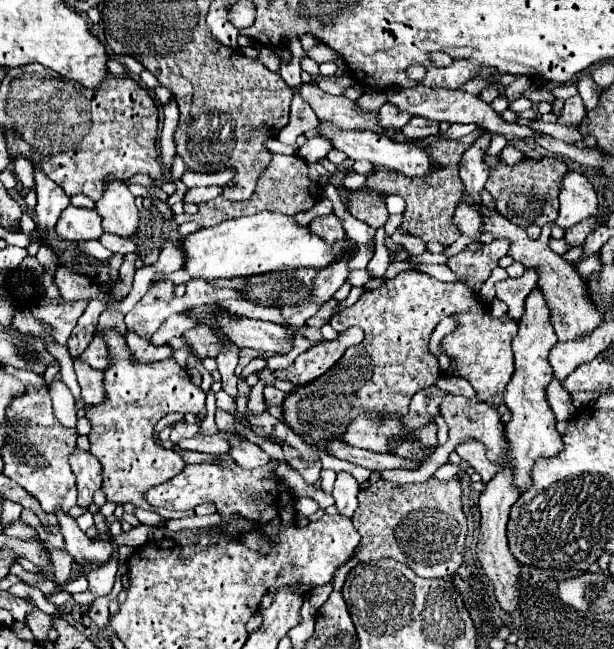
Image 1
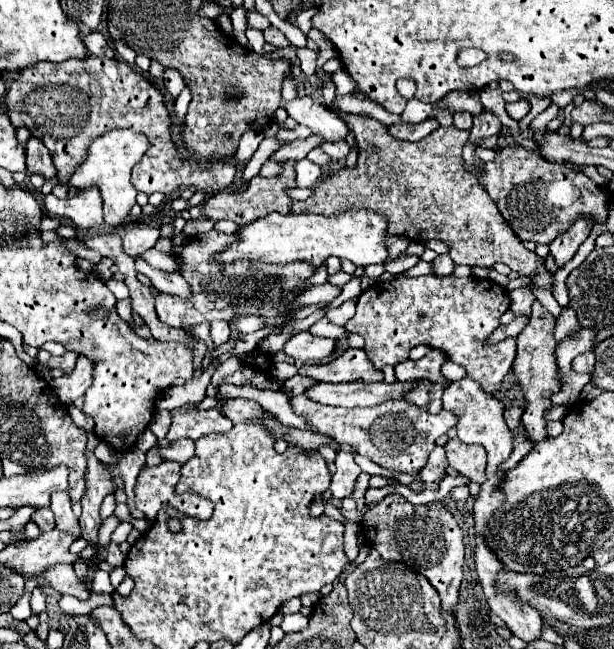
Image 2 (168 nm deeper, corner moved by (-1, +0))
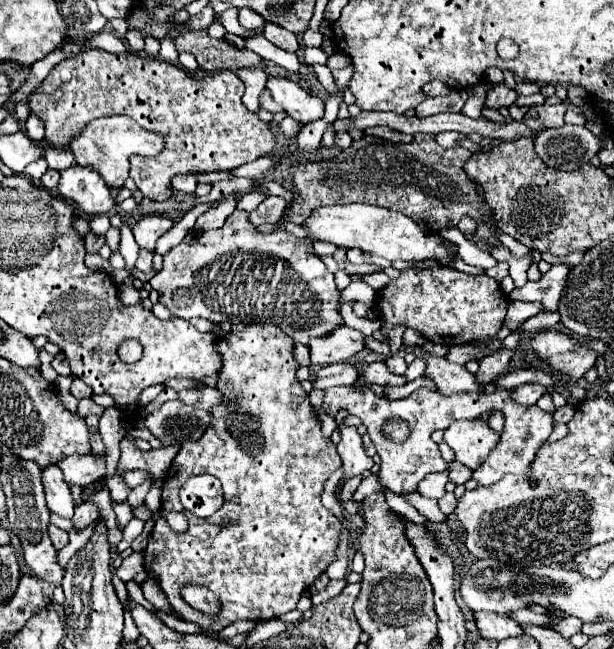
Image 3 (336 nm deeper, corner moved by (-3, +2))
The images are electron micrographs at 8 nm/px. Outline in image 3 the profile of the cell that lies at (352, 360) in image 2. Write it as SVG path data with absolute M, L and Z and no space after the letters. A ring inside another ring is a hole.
M357 361L355 367L357 367L359 373L363 373L363 377L365 377L369 383L375 383L375 385L381 385L381 387L393 387L393 385L405 385L405 383L407 383L405 375L395 375L395 373L391 373L391 371L387 369L387 365L385 365L385 363L379 363L379 361L377 361L377 363L371 363L371 365L367 365L367 367L363 367L361 361Z

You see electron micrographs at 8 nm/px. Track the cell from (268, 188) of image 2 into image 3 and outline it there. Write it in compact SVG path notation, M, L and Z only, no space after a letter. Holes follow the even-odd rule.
M267 197L253 213L251 213L251 223L253 225L263 225L263 223L277 223L283 215L285 201L281 197Z

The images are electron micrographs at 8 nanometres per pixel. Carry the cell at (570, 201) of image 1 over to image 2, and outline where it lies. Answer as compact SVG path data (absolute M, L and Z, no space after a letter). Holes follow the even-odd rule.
M577 215L577 219L573 221L573 227L569 227L569 231L563 231L561 235L557 235L557 239L553 241L553 245L549 245L549 249L551 249L553 257L557 259L559 267L577 253L577 247L589 237L589 231L591 231L589 219L585 221L585 219L581 219L581 215Z

